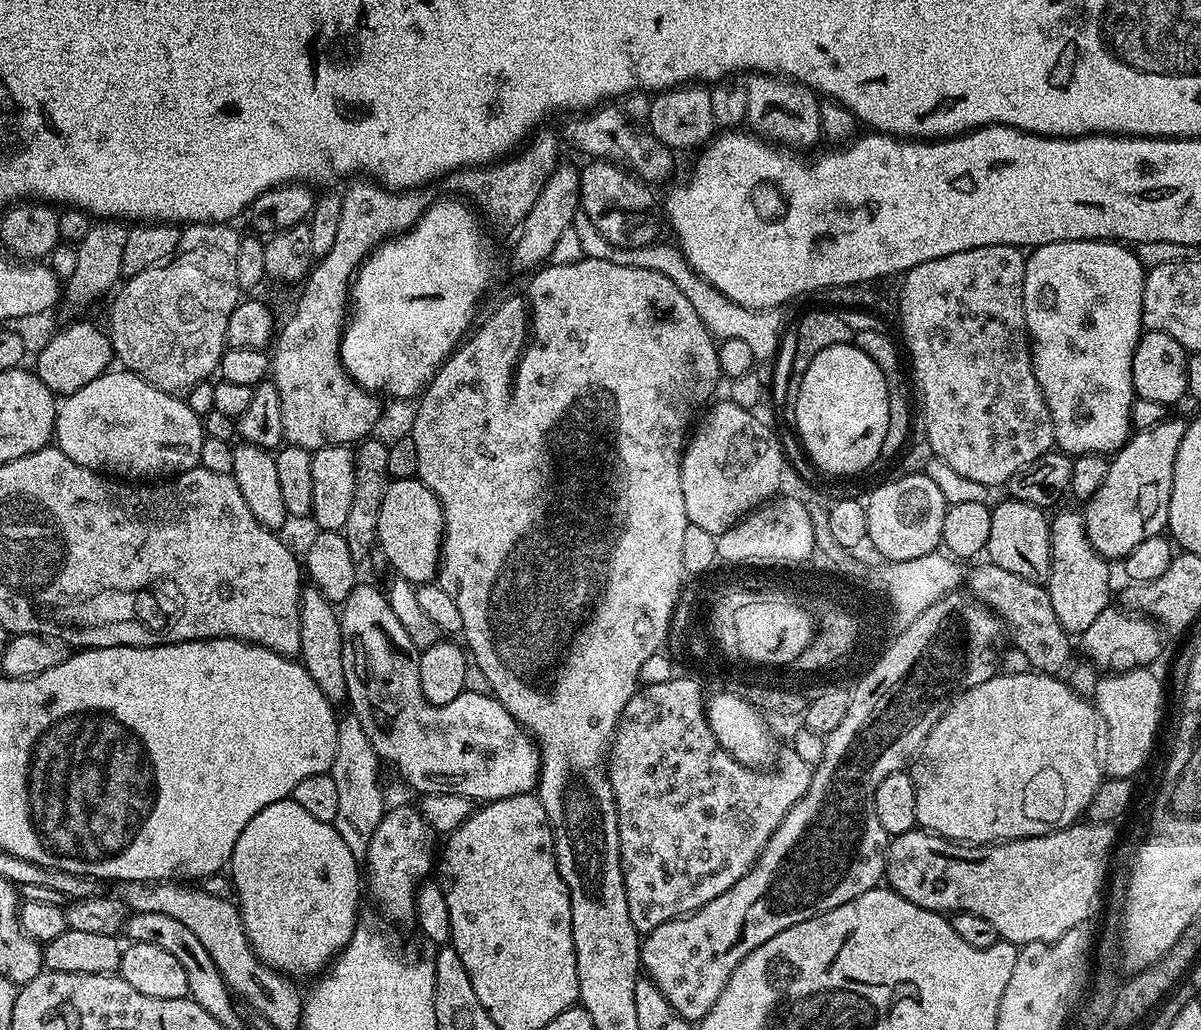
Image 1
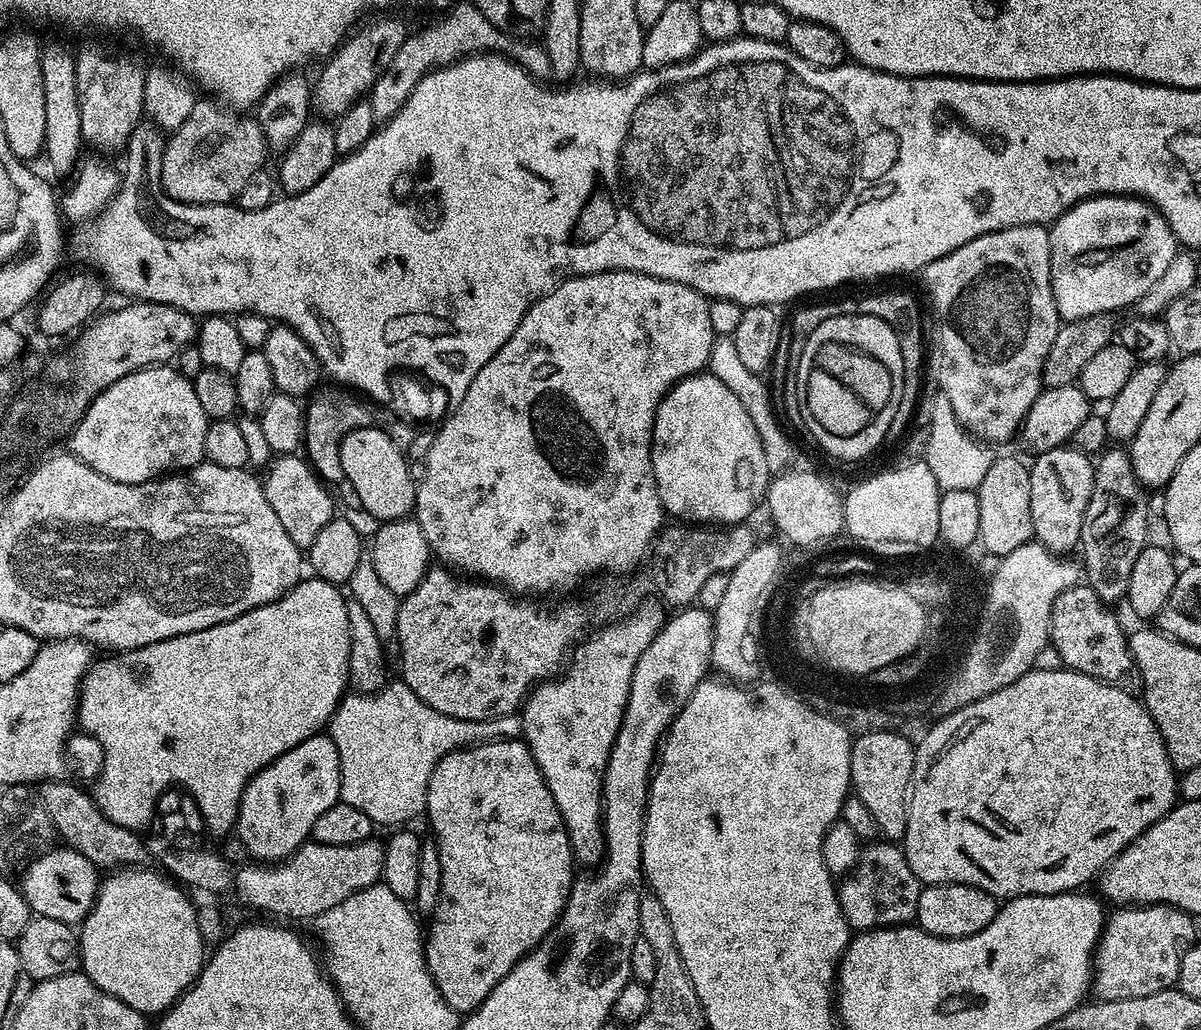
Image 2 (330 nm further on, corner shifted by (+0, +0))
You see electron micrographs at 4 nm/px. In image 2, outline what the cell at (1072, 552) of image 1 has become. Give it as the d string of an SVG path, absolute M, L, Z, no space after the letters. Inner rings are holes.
M1061 446L1039 453L1031 461L1030 514L1035 539L1053 554L1065 554L1080 543L1084 511L1092 493L1094 460L1087 452L1071 446Z

